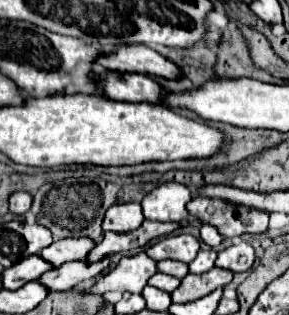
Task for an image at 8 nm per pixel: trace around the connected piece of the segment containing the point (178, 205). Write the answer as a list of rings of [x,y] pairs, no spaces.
[[[167,181],[149,191],[143,201],[143,215],[151,221],[181,221],[187,219],[185,205],[191,201],[191,191],[175,181]]]

